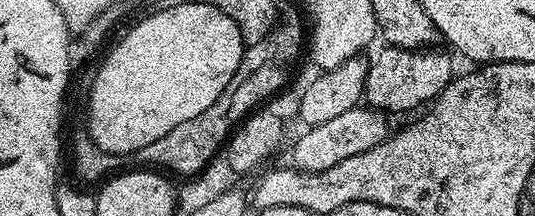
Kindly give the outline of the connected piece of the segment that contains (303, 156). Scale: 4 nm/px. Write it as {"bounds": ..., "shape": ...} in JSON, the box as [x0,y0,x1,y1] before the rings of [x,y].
{"bounds":[293,106,392,172],"shape":[[[359,106],[344,110],[344,114],[331,118],[328,122],[320,122],[320,126],[307,127],[306,133],[294,144],[293,167],[300,172],[332,170],[336,162],[344,162],[344,158],[352,158],[352,154],[380,146],[380,142],[384,142],[392,131],[392,125],[386,120],[389,120],[387,113],[369,106]]]}

